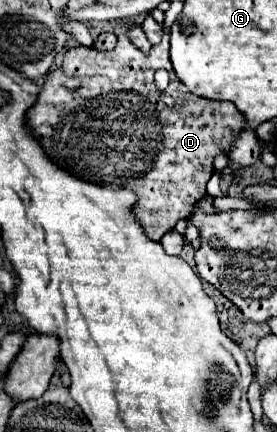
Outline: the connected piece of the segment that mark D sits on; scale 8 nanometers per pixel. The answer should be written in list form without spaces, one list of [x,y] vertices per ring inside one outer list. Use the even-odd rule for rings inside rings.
[[[119,35],[117,47],[111,49],[111,51],[97,51],[97,49],[81,47],[81,45],[69,49],[69,51],[65,53],[65,57],[63,57],[63,65],[57,67],[57,69],[53,69],[53,71],[49,71],[49,73],[45,75],[45,83],[43,83],[39,95],[37,95],[35,105],[31,105],[31,107],[27,109],[25,121],[27,121],[27,127],[29,127],[29,131],[33,133],[33,137],[35,137],[35,139],[41,143],[41,147],[45,149],[47,157],[51,157],[51,159],[53,159],[61,169],[65,169],[69,175],[73,175],[73,177],[77,177],[77,179],[83,179],[83,181],[91,181],[91,183],[95,183],[95,185],[105,185],[105,187],[131,187],[131,189],[135,189],[135,193],[139,195],[139,201],[137,201],[133,213],[135,213],[135,217],[139,219],[141,227],[145,229],[145,235],[147,235],[149,239],[153,239],[153,241],[161,241],[161,237],[163,237],[167,231],[171,231],[181,217],[189,217],[189,215],[193,213],[195,203],[205,195],[205,185],[207,185],[207,181],[211,179],[211,175],[213,175],[213,171],[215,171],[215,169],[213,169],[213,159],[215,159],[217,155],[221,155],[221,153],[223,153],[223,155],[229,155],[233,141],[239,137],[239,133],[243,133],[243,129],[245,129],[245,125],[247,125],[247,123],[245,123],[245,117],[241,115],[241,111],[237,111],[237,107],[235,107],[233,103],[229,103],[229,101],[209,101],[209,99],[197,97],[197,95],[193,95],[193,93],[187,91],[187,87],[177,79],[177,75],[175,75],[175,71],[173,71],[173,67],[171,67],[171,61],[169,61],[169,37],[163,37],[161,43],[151,49],[149,55],[143,55],[137,47],[133,47],[133,43],[131,43],[131,39],[129,39],[127,35]],[[157,69],[167,69],[167,71],[171,73],[171,83],[169,83],[169,89],[167,89],[167,91],[159,91],[159,89],[155,87],[153,73],[155,73]],[[161,95],[171,95],[171,97],[175,99],[175,105],[173,105],[173,107],[167,107],[167,105],[163,103]]]

